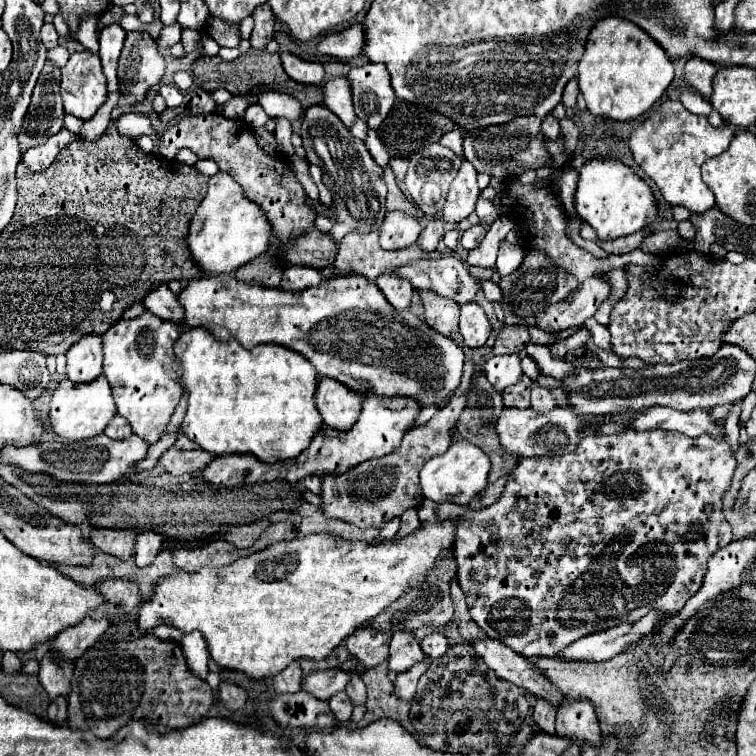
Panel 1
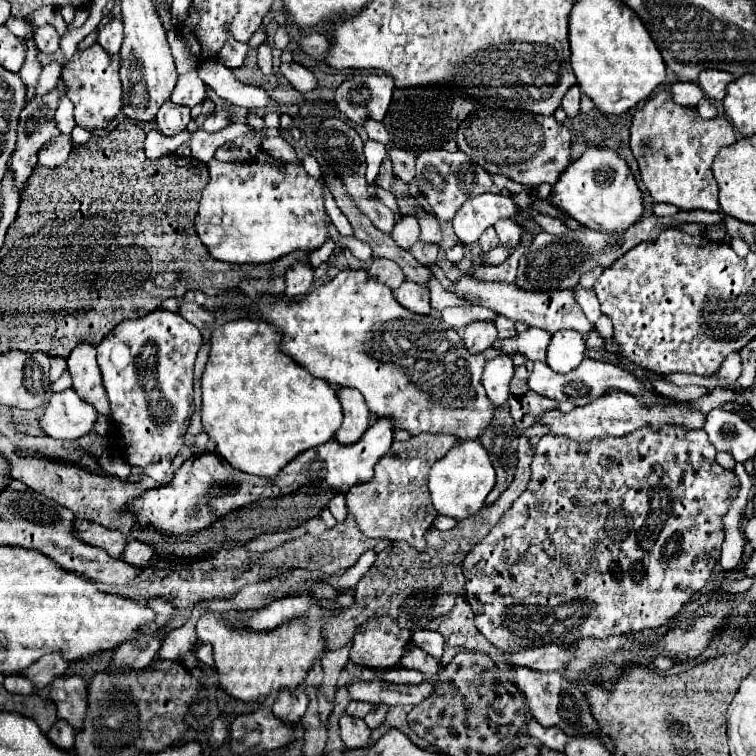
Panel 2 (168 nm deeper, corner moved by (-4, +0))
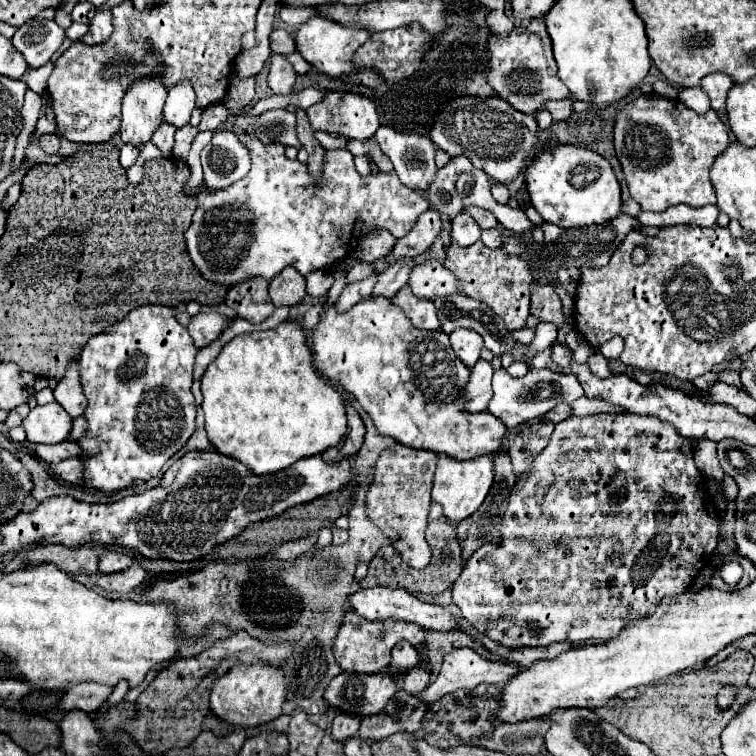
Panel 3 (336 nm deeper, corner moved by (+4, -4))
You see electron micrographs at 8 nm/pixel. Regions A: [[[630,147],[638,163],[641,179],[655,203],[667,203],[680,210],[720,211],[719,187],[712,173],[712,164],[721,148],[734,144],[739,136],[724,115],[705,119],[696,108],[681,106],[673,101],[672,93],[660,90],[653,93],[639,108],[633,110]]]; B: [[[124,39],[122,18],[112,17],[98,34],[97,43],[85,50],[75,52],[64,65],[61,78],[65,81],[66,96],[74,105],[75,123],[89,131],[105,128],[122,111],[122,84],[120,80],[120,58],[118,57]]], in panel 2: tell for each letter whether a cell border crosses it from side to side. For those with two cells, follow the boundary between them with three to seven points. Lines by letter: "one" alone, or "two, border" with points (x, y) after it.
A: one
B: two, border (97, 43), (110, 56), (117, 55)

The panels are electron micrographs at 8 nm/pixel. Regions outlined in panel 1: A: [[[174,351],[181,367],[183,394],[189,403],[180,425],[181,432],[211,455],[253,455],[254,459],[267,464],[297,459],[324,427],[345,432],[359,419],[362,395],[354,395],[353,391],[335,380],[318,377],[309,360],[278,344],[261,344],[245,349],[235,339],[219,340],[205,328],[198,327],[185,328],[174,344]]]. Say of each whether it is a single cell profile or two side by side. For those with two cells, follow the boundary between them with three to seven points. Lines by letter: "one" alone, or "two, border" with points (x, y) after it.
A: two, border (320, 377), (314, 393), (314, 401), (324, 426)

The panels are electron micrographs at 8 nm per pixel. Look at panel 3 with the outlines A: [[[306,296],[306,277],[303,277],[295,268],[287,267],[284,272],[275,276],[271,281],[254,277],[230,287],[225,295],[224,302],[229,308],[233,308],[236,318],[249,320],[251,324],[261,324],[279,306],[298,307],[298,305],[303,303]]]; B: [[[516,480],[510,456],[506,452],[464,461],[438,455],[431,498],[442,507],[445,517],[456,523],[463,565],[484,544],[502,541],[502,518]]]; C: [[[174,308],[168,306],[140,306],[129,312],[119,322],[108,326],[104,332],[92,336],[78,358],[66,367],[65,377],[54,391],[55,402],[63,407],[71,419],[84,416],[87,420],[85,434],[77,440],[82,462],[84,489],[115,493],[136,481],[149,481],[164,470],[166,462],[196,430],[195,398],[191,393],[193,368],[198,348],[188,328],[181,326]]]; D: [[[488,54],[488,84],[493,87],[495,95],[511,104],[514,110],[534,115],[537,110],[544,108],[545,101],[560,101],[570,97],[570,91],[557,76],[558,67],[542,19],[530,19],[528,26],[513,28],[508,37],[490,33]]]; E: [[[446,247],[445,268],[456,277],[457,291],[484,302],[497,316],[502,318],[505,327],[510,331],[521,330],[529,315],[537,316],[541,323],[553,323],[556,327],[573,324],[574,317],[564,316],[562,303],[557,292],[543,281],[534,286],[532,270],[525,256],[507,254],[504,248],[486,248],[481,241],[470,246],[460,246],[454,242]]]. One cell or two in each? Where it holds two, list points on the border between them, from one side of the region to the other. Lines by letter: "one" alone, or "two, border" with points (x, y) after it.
A: two, border (269, 281), (267, 287), (268, 296), (276, 307)
B: two, border (491, 456), (494, 475), (488, 494), (479, 507), (456, 523)
C: two, border (78, 361), (78, 380), (86, 400), (84, 415)
D: one
E: two, border (533, 285), (529, 293), (529, 310), (531, 313)

